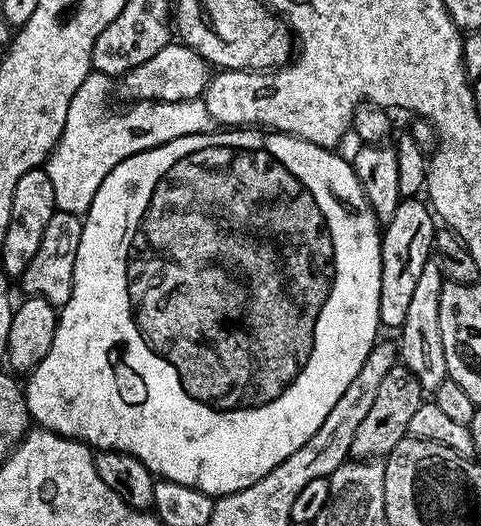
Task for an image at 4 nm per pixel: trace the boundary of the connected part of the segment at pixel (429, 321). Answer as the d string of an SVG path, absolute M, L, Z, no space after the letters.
M431 256L424 264L424 272L420 272L420 280L408 307L408 320L400 328L400 362L407 366L420 380L420 388L424 392L433 392L447 378L446 361L444 360L444 344L440 340L440 292L442 291L442 266L437 257Z

